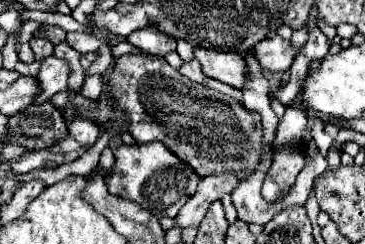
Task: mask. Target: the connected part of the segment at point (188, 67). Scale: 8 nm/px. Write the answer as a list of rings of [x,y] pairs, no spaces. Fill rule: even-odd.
[[[197,60],[185,62],[185,64],[179,68],[179,72],[181,72],[183,76],[187,76],[189,80],[193,80],[193,82],[201,82],[201,84],[217,82],[217,80],[213,80],[213,78],[209,78],[209,76],[205,76],[205,74],[203,74],[203,70],[201,70],[201,64],[199,64]]]

